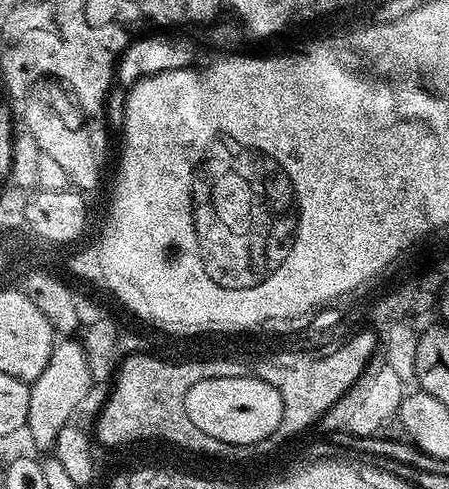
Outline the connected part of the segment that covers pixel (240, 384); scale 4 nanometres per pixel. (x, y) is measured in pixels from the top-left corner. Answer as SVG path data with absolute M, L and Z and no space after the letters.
M256 377L212 378L196 383L186 392L188 419L206 435L226 444L248 445L266 440L280 427L284 415L282 394Z

